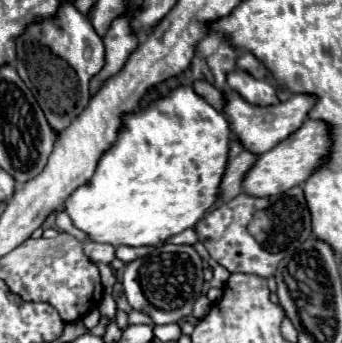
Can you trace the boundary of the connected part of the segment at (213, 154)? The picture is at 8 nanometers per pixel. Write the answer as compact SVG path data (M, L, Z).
M177 87L169 97L153 101L145 111L135 111L125 117L125 129L119 131L115 145L99 159L91 181L75 189L67 199L67 215L77 229L85 231L97 243L111 243L113 247L161 245L169 237L195 227L219 201L221 179L229 159L229 139L229 119L197 95L193 87Z

